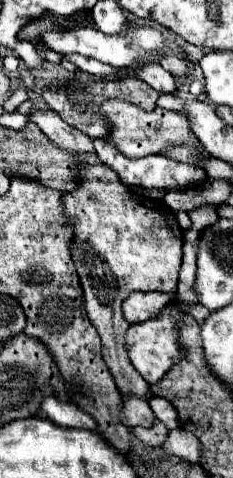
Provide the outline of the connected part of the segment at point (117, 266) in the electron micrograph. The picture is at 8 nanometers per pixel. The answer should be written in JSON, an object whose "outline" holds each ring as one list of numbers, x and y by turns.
{"outline":[[36,110,36,112,32,112,30,120,38,124,38,128,50,138,50,142,54,142,58,148,62,148,62,150,66,150,66,152,72,152,72,154,76,154,76,156,80,158,78,176,76,176,76,188,74,188,72,192,64,192,64,194,62,194,62,204,64,204,64,214,66,214,64,224,66,224,68,228,72,228,70,254,72,254,72,260,74,260,74,264,76,264,76,270,78,270,78,276,80,276,80,284,82,284,82,290,84,290,84,306,86,306,88,318,92,320,92,324,94,324,96,330,100,332,100,338,102,338,102,342,104,342,104,348,102,348,102,350,104,350,104,360,106,360,106,364,108,364,108,368,110,368,110,372,112,372,112,376,114,376,114,380,116,380,118,390,120,390,122,394,138,396,138,398,142,398,142,400,148,400,148,384,146,384,146,380,136,372,136,368,132,368,132,362,128,360,128,354,126,354,126,348,124,348,124,332,126,332,126,328,128,328,128,322,126,322,124,316,122,316,122,302,124,302,132,292,174,292,174,290,176,290,176,286,178,286,178,270,180,270,180,264,182,264,182,228,178,226,178,220,176,220,174,212,168,210,164,202,152,200,152,198,140,196,140,194,136,196,134,192,130,192,128,188,124,188,124,186,120,184,116,172,110,170,108,166,104,166,104,164,100,162,100,158,96,156,94,144,92,144,90,136,84,136,84,134,78,132,76,128,64,124,64,120,62,120,56,112,52,112,52,110]]}

